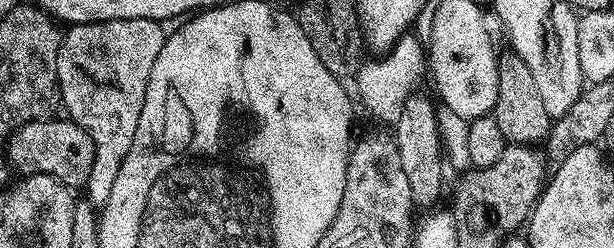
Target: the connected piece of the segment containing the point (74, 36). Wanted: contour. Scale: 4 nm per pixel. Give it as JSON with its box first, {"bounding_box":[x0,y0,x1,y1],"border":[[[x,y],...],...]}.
{"bounding_box":[57,19,164,207],"border":[[[153,19],[94,21],[70,26],[63,34],[57,55],[59,96],[61,105],[67,108],[66,116],[79,124],[95,144],[93,171],[85,186],[85,197],[96,207],[102,207],[109,199],[113,182],[117,180],[117,171],[121,171],[121,163],[125,155],[129,155],[129,147],[133,147],[133,135],[137,135],[137,119],[141,119],[141,107],[145,103],[149,71],[153,71],[153,63],[157,63],[157,55],[161,55],[164,40],[164,26]]]}

